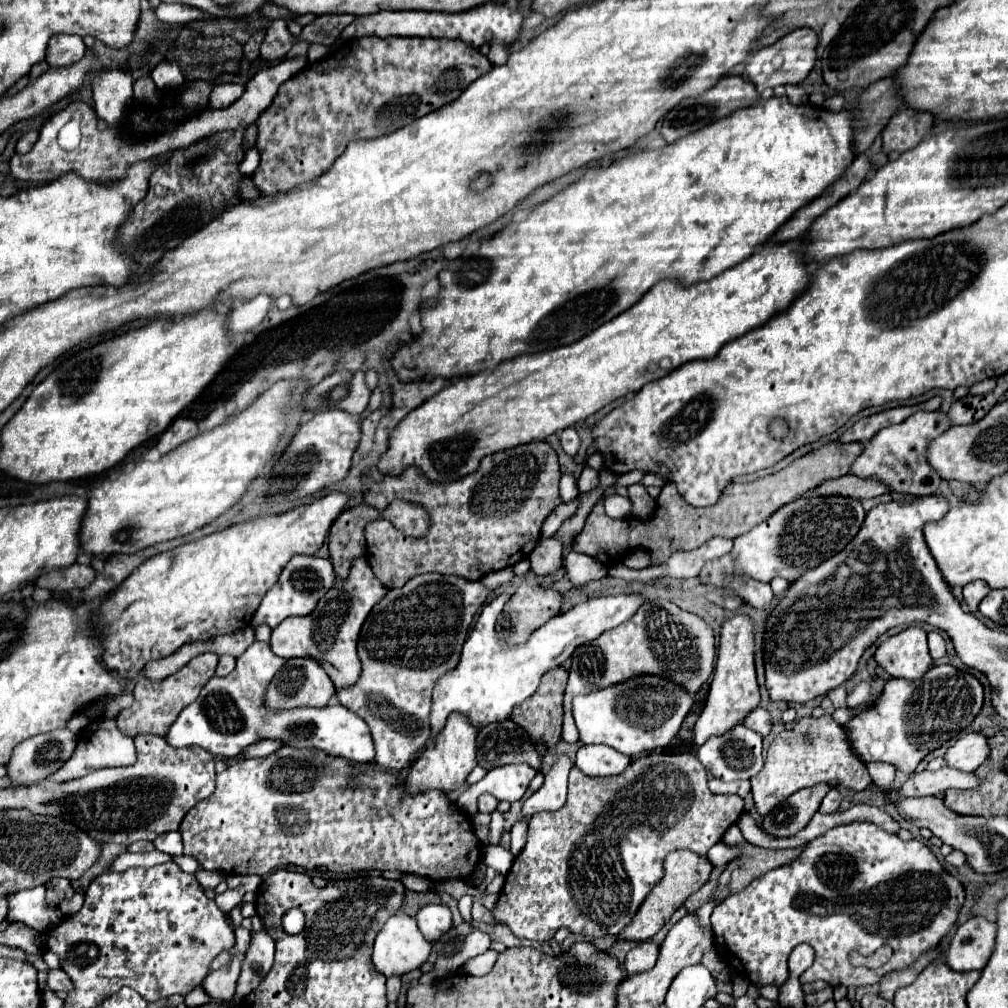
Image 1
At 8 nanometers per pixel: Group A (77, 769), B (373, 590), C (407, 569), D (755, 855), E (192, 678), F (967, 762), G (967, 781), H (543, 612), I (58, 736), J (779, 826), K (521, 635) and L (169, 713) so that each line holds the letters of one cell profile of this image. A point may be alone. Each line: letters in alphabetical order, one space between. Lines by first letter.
A
B
C
D
E L
F
G
H K
I
J

